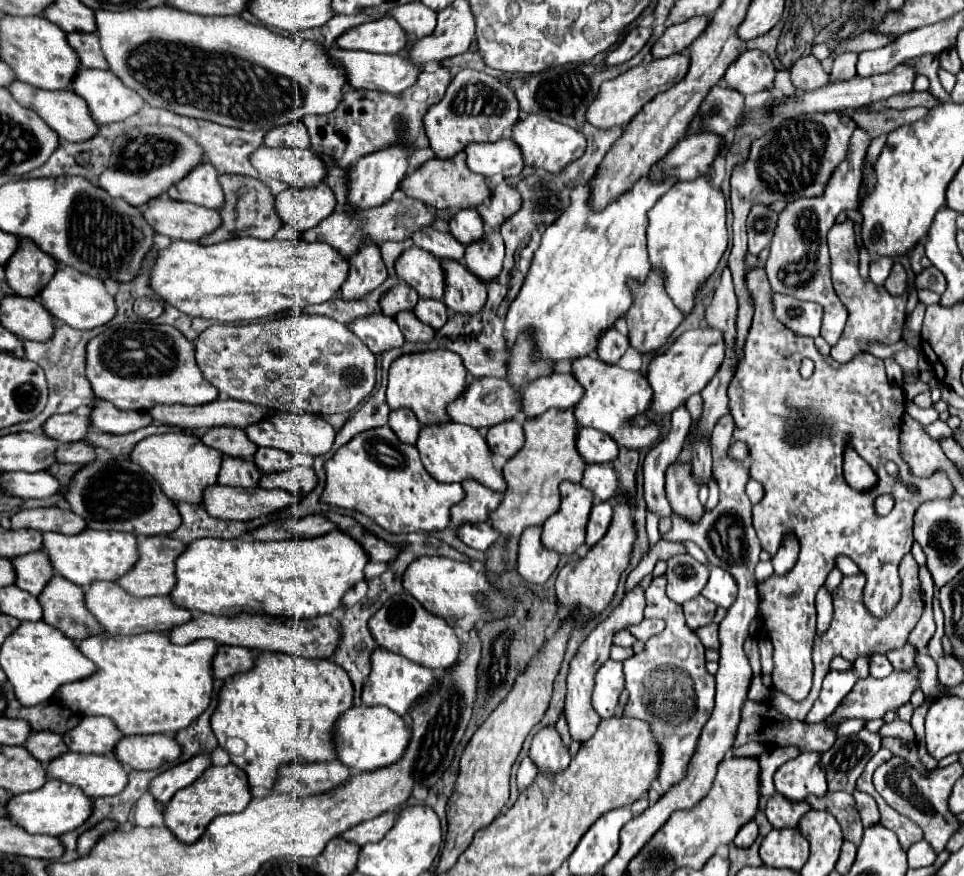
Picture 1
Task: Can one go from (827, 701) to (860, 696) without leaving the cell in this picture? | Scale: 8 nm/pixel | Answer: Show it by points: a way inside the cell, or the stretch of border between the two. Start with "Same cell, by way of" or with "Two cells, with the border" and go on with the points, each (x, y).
Two cells, with the border (826, 721), (826, 718), (829, 718), (834, 713), (834, 710), (843, 702), (843, 699), (852, 691), (852, 688), (861, 679), (866, 679), (869, 675)

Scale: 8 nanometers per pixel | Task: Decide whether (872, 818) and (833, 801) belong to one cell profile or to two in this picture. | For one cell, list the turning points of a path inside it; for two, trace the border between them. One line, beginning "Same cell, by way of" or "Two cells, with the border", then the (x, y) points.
Two cells, with the border (852, 794), (856, 803), (856, 808), (860, 813), (861, 821), (863, 822), (863, 825), (865, 827)

